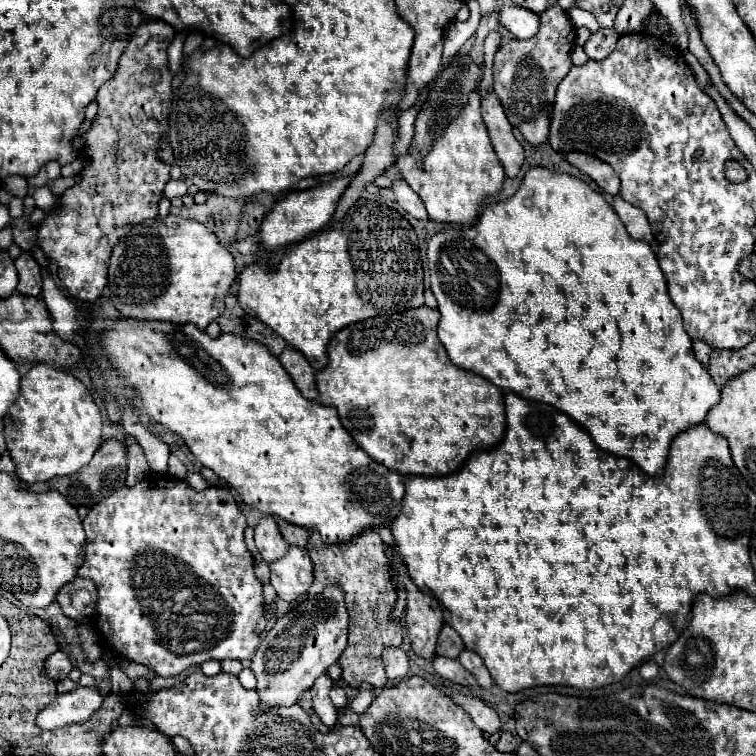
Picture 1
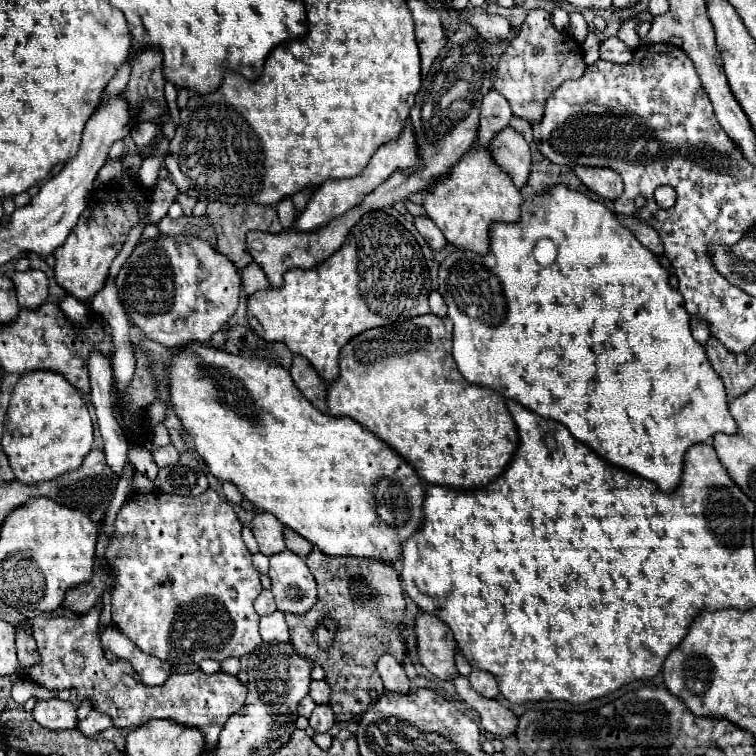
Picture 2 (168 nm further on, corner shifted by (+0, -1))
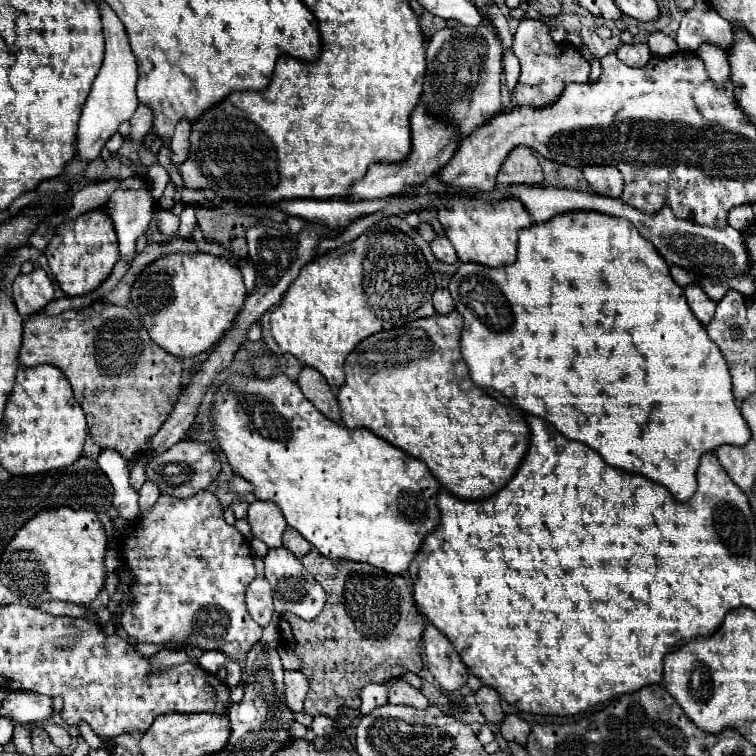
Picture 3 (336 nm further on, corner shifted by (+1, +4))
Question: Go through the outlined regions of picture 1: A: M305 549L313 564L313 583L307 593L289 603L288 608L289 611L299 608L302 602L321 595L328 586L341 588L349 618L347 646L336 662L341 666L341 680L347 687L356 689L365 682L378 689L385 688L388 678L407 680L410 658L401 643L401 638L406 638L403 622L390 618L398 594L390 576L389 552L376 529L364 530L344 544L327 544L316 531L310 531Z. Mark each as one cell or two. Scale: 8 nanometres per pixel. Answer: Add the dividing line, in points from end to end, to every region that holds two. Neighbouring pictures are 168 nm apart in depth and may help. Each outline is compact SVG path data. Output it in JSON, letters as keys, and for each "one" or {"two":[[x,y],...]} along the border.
{"A":{"two":[[402,647],[390,646],[381,653],[381,663],[387,678]]}}

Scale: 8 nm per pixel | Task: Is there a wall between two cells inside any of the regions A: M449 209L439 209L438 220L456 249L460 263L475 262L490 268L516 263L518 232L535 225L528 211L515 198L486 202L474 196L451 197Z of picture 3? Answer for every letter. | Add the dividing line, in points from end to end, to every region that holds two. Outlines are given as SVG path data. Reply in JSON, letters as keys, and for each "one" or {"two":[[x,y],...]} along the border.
{"A":"one"}

